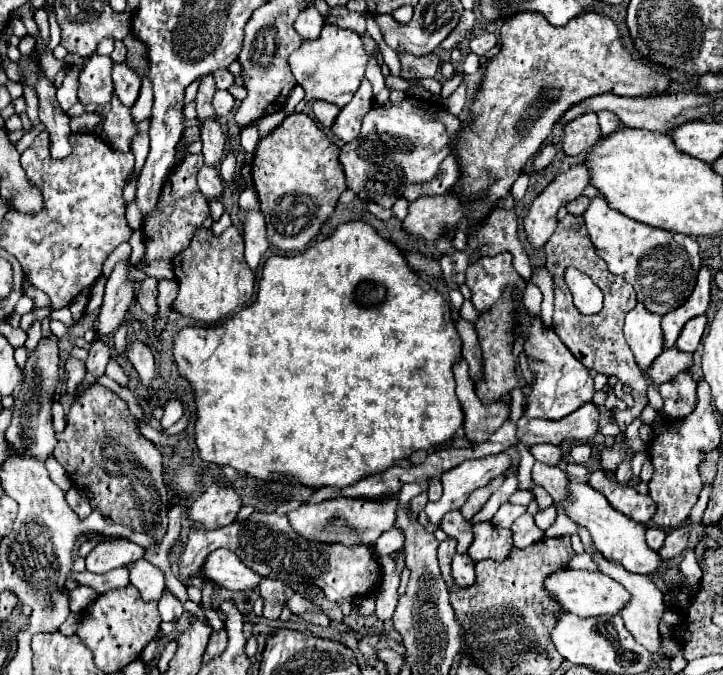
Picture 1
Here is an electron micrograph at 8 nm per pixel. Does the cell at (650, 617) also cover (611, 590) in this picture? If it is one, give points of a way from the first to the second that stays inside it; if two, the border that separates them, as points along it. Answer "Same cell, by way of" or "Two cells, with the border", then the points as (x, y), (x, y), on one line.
Two cells, with the border (597, 571), (607, 574), (616, 582), (619, 582), (627, 590), (627, 593), (632, 595), (628, 606), (620, 612), (620, 615)

